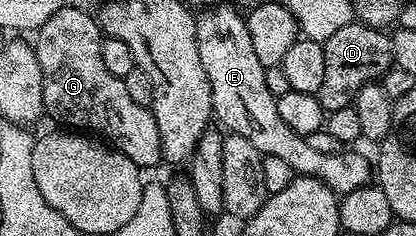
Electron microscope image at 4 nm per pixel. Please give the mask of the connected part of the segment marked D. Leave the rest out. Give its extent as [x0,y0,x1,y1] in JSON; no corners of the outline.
[317,20,394,112]

